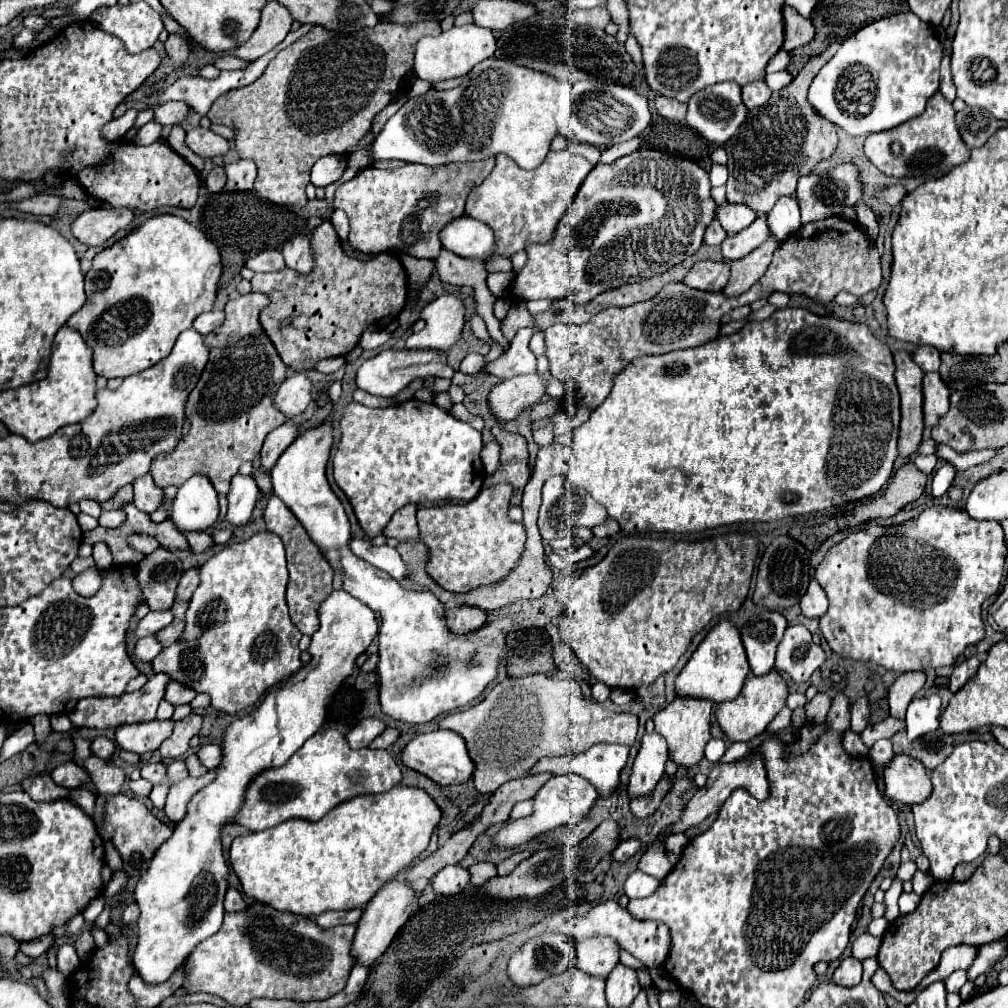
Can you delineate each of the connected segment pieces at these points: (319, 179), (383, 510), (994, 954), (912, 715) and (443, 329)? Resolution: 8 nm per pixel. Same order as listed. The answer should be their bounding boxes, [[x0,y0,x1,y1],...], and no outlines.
[[312,155,348,187],[334,399,486,539],[968,939,1006,979],[905,695,942,741],[406,295,466,349]]

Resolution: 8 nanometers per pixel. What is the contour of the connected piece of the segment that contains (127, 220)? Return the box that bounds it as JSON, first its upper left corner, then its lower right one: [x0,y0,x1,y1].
[72,207,134,247]

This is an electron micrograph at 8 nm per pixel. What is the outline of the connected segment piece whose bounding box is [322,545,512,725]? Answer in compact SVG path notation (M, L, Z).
M348 545L322 551L322 555L326 557L334 573L342 575L342 587L352 597L360 599L374 613L382 617L378 675L380 675L380 703L386 715L390 715L396 721L412 723L412 725L432 721L444 713L450 713L474 701L486 689L486 685L496 677L498 661L506 657L506 649L508 649L506 629L510 629L512 617L500 617L498 621L474 631L474 635L454 635L446 631L446 617L442 603L430 591L408 591L400 587L386 571L380 571L374 565L358 559Z

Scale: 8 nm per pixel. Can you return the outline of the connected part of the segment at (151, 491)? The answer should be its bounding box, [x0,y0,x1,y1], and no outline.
[134,473,172,515]

